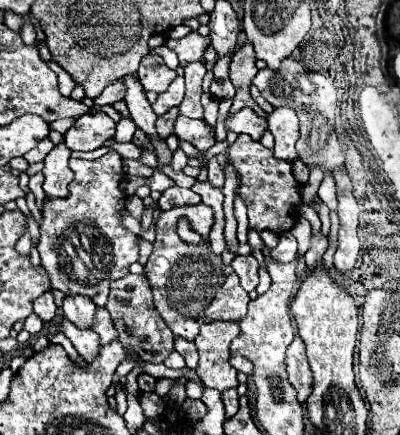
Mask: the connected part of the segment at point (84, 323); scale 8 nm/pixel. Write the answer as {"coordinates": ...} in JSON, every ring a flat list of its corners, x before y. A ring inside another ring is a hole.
{"coordinates":[[81,295,65,297,65,301,63,301,65,319,69,319,79,329,91,329,93,319,95,319,95,311,97,311,97,305,91,303,91,299,81,297]]}

